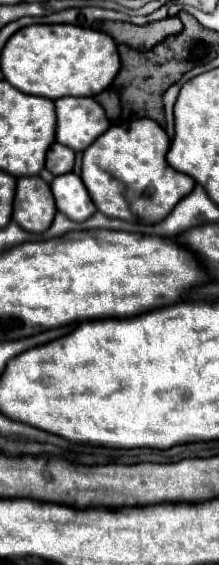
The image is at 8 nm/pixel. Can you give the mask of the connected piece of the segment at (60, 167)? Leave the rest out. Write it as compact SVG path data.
M54 142L48 150L48 156L46 156L46 168L54 176L60 176L60 174L72 172L72 166L74 166L74 150Z

